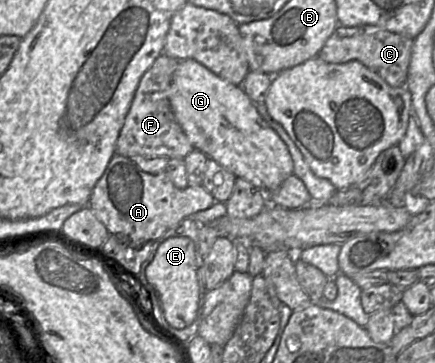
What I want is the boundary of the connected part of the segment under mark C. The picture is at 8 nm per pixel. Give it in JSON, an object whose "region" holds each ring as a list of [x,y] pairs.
{"region":[[[339,25],[318,53],[328,63],[359,61],[377,73],[392,87],[406,86],[414,39],[374,25],[346,27]]]}

